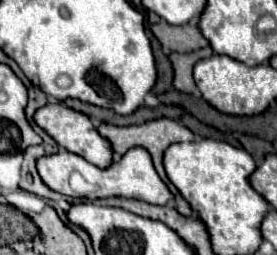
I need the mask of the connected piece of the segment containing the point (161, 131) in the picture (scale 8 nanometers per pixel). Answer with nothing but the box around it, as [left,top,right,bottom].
[99,117,195,215]

